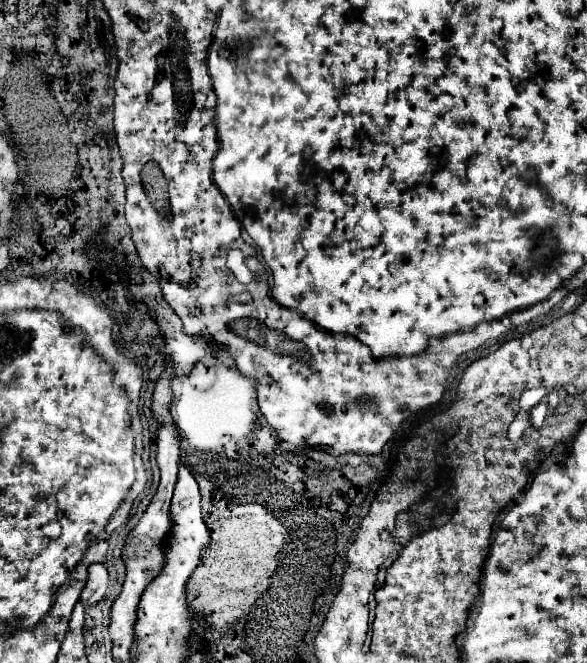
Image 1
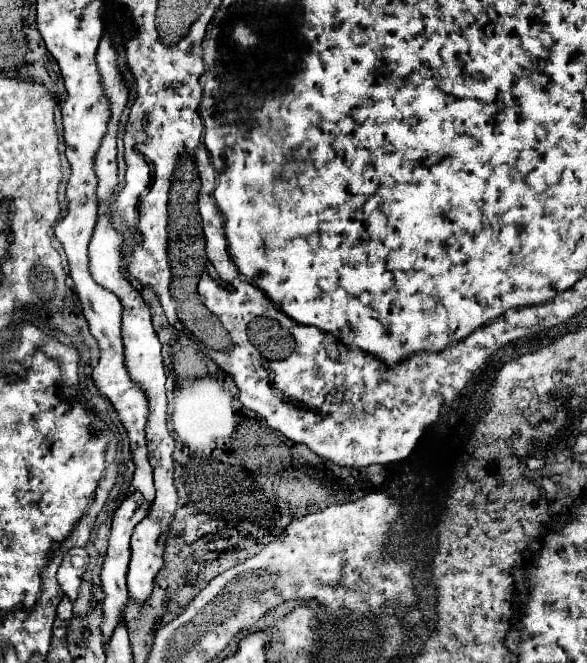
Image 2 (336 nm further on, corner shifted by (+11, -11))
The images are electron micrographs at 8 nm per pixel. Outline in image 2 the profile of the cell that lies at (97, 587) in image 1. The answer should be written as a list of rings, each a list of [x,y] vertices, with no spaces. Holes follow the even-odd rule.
[[[73,548],[63,556],[63,562],[57,570],[57,580],[59,580],[63,592],[69,596],[71,602],[77,600],[81,578],[87,570],[87,564],[89,564],[87,552],[83,548]]]

